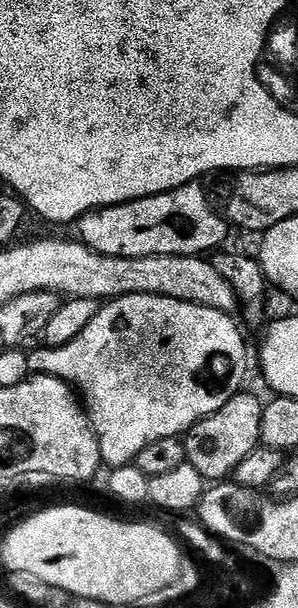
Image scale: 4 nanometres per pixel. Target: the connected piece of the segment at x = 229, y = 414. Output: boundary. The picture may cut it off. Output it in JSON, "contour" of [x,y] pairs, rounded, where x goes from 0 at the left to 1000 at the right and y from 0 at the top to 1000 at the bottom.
{"contour":[[[829,640],[805,641],[802,648],[782,651],[742,673],[728,673],[701,686],[658,696],[638,709],[624,711],[614,730],[628,745],[628,758],[674,778],[674,785],[698,796],[732,796],[762,791],[775,781],[829,753],[866,743],[879,719],[876,699],[889,663],[862,651],[839,650]]]}

